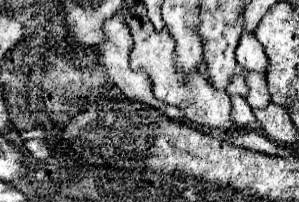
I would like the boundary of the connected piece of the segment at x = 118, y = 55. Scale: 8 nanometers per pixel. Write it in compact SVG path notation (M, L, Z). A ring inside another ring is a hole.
M114 16L112 20L108 20L108 24L104 24L104 32L106 32L108 40L106 40L104 44L98 44L98 50L100 50L100 62L104 64L104 70L106 70L108 78L110 78L128 98L134 98L134 100L138 100L140 104L148 104L148 106L160 110L162 114L166 114L166 116L172 118L172 120L180 120L180 118L182 118L182 112L180 112L178 108L172 108L172 106L168 106L168 104L164 104L164 102L160 102L160 100L156 100L156 98L152 96L152 84L150 84L148 76L142 74L142 72L132 72L132 70L130 70L130 56L128 56L128 52L130 52L130 48L132 48L132 36L130 36L128 26L124 24L124 20L122 20L120 16Z

